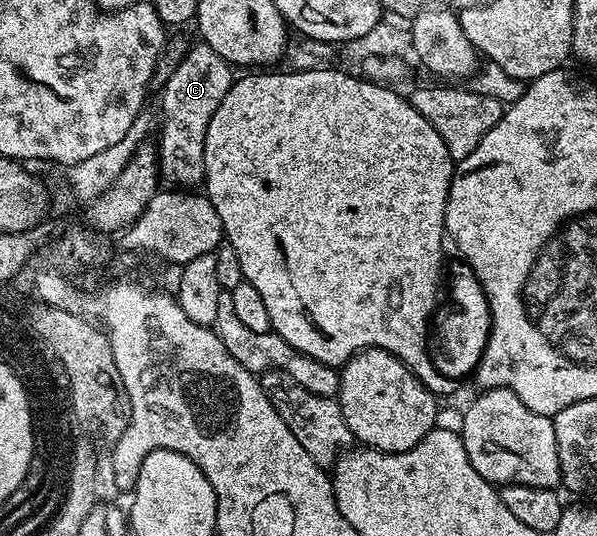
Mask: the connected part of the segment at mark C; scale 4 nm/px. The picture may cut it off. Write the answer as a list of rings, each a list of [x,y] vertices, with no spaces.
[[[205,43],[192,44],[188,48],[184,61],[177,71],[169,78],[169,83],[164,87],[161,100],[163,100],[163,130],[159,133],[159,157],[162,160],[159,163],[161,168],[162,180],[168,186],[174,187],[179,191],[195,191],[204,184],[205,175],[205,137],[209,131],[209,121],[213,119],[213,111],[221,107],[221,99],[229,91],[233,80],[232,66],[213,47]]]

